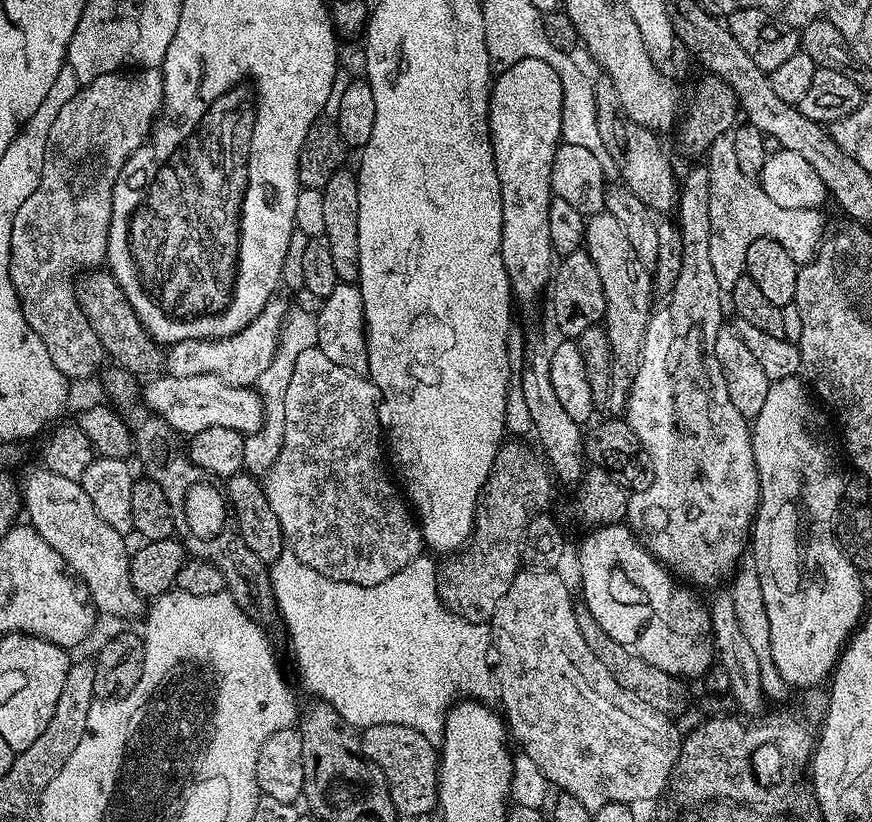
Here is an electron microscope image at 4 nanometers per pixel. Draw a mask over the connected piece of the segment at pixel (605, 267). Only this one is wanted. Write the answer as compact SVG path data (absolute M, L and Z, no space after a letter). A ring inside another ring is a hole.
M606 211L587 217L582 248L590 254L594 267L598 269L598 278L602 278L602 294L606 294L602 327L610 338L612 373L603 407L609 417L616 418L627 409L634 374L638 374L646 326L654 311L654 276L650 269L638 262L621 223Z

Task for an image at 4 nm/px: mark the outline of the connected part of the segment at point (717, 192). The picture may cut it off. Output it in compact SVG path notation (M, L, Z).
M731 135L714 138L706 153L707 167L710 169L710 262L714 265L714 278L718 278L721 293L731 294L734 282L745 275L744 263L750 242L758 238L774 238L778 246L786 249L786 254L794 258L798 266L808 263L825 239L824 216L820 208L791 208L778 206L766 190L762 190L753 177L742 174L734 155Z

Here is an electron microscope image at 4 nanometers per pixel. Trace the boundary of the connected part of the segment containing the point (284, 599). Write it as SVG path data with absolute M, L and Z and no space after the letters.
M287 550L270 565L270 575L278 616L284 619L284 624L288 627L288 636L292 639L293 650L304 652L304 684L316 695L316 698L319 698L323 703L330 704L333 711L340 713L344 723L353 729L363 730L379 724L401 724L410 730L418 730L418 734L422 734L422 738L426 738L434 745L439 745L444 734L444 713L448 711L454 700L452 691L459 684L472 684L475 682L476 676L487 674L488 652L490 656L492 637L488 624L471 624L469 620L463 620L460 616L453 614L449 608L444 607L443 602L440 601L440 595L436 592L437 565L432 565L426 556L424 554L417 556L401 572L386 578L386 582L378 582L374 586L358 586L326 578L322 574L318 574L318 570L298 562L294 553Z

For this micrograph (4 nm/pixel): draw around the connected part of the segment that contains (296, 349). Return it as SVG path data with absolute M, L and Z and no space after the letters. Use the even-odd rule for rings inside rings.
M289 307L284 315L280 330L279 344L273 361L261 376L257 378L254 391L260 395L262 419L260 429L244 436L244 466L243 471L249 474L263 474L274 466L274 458L278 458L280 447L284 444L286 430L286 386L290 386L290 374L294 374L294 362L298 362L298 354L302 350L316 347L316 317L304 308Z

